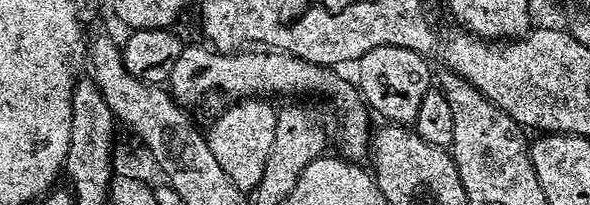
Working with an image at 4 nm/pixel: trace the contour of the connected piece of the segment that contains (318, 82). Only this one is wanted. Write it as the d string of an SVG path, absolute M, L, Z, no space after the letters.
M191 46L184 47L181 58L177 58L177 66L173 66L171 71L171 79L169 81L169 91L176 100L180 102L186 102L186 100L195 100L198 96L203 96L206 92L211 92L214 88L224 88L227 92L232 92L235 95L235 98L255 98L262 94L267 98L276 98L275 96L287 96L283 98L291 98L294 92L343 92L347 88L347 84L338 76L338 71L332 70L330 67L324 66L322 64L310 64L305 62L301 58L296 56L291 56L287 52L281 52L278 50L240 50L238 52L217 52L214 48L210 46L202 46L203 48L191 48Z

